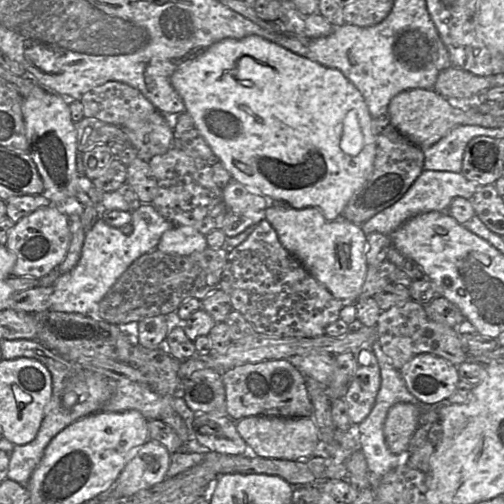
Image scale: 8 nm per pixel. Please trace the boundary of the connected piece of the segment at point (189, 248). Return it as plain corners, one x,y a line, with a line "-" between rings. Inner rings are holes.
172,226
165,231
157,245
157,250
187,256
207,248
206,236
190,227

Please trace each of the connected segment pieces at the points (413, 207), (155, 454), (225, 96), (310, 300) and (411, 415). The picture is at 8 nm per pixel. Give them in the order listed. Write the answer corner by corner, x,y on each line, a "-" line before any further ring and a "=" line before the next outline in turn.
424,170
399,200
364,222
361,225
362,230
367,236
373,232
391,235
402,224
418,214
431,211
447,212
455,197
470,200
478,187
477,183
466,179
460,172
=
150,439
125,466
111,490
115,496
131,496
167,478
171,454
159,442
=
250,35
242,39
221,40
211,45
204,52
181,65
171,76
171,83
181,96
186,112
192,117
194,128
204,137
218,160
231,174
232,179
240,182
256,195
285,201
293,209
316,208
327,220
333,221
342,215
350,199
361,189
372,172
376,153
373,117
362,94
337,69
325,67
260,36
=
266,219
260,220
250,235
229,251
218,289
229,295
232,308
239,311
257,333
280,338
315,338
325,335
326,327
340,319
345,304
336,299
282,246
275,229
=
400,402
393,405
384,423
384,438
394,454
410,454
410,441
419,427
420,407

